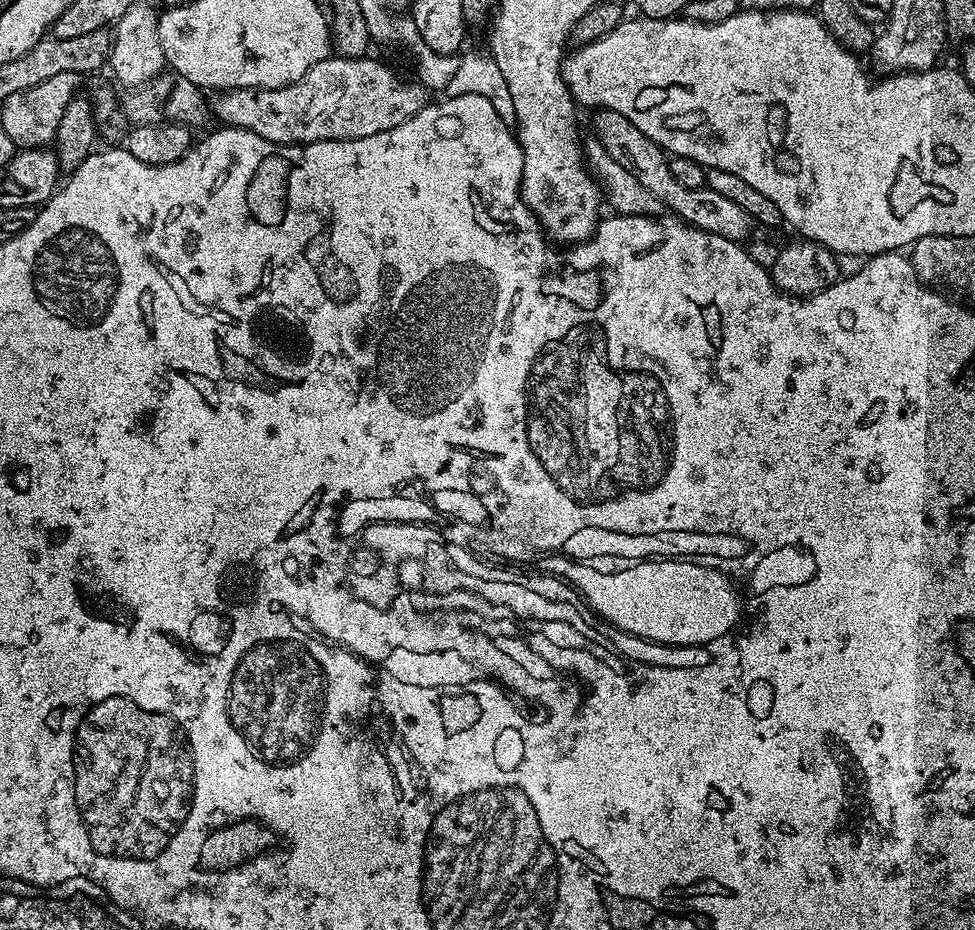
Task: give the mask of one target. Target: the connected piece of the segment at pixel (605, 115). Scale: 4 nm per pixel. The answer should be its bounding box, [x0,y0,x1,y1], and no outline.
[591,108,754,242]

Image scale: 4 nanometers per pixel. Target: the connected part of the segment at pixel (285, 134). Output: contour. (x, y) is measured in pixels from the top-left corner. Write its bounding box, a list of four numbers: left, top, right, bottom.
[210,54,426,144]

